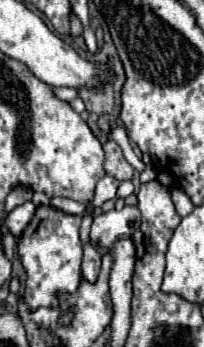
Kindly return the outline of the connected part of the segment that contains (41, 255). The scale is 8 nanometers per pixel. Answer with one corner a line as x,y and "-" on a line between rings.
39,205
29,227
17,241
19,261
27,273
25,285
25,303
31,309
47,307
47,309
61,309
61,295
75,293
83,281
81,273
81,259
83,259
83,243
79,239
79,225
81,217
63,213
51,205

